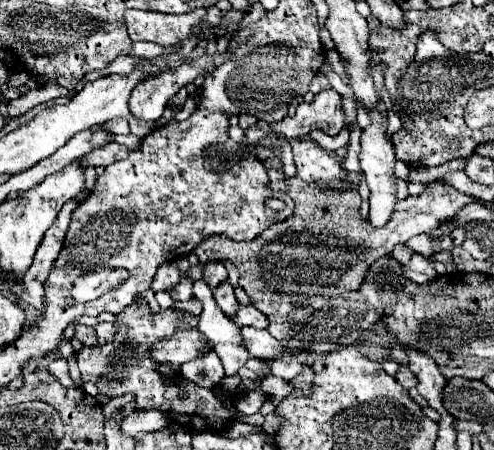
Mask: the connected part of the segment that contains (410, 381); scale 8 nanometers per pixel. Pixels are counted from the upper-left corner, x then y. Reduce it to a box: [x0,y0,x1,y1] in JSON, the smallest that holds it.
[395,366,417,388]

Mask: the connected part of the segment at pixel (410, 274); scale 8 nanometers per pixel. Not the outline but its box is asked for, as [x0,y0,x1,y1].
[401,254,437,284]

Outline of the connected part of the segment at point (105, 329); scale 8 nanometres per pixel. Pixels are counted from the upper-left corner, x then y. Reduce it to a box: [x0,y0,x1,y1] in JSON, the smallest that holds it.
[95,322,117,344]

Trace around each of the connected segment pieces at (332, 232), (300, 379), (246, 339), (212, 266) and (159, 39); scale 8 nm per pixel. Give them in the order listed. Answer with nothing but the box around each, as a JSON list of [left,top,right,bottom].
[[195,172,473,344],[293,364,313,394],[241,328,285,358],[203,262,227,288],[125,8,205,46]]

